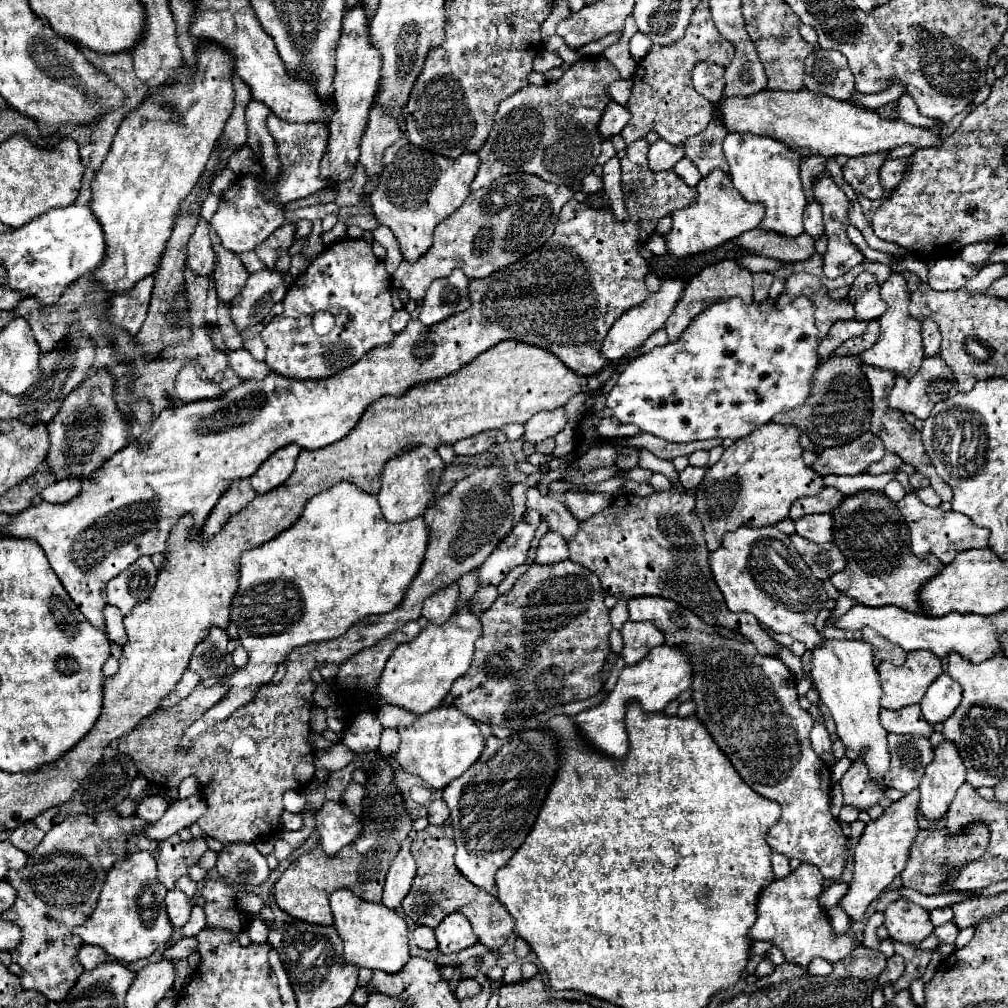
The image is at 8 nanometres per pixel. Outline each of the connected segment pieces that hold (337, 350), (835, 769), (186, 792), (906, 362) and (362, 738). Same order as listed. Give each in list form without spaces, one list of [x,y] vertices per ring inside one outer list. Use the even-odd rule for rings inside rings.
[[[345,238],[325,248],[325,252],[309,264],[309,270],[289,288],[283,306],[285,312],[265,326],[261,338],[267,344],[265,362],[275,374],[287,378],[331,378],[361,360],[375,346],[393,342],[395,338],[389,328],[395,312],[391,306],[391,276],[367,240]],[[317,310],[329,310],[337,320],[327,336],[317,336],[311,328],[313,312]]]
[[[842,758],[831,768],[831,780],[833,783],[839,783],[843,775],[849,769],[851,761],[848,758]]]
[[[195,776],[185,778],[181,782],[181,786],[179,786],[179,798],[189,798],[189,796],[193,796],[197,792],[199,792],[199,780]]]
[[[891,274],[889,280],[881,286],[881,298],[887,304],[887,312],[879,318],[881,328],[879,328],[879,340],[873,348],[865,350],[859,358],[863,364],[881,368],[881,370],[891,370],[897,376],[911,378],[923,362],[923,342],[921,342],[921,322],[915,318],[909,318],[909,292],[907,284],[901,274]]]
[[[363,710],[353,716],[353,722],[347,720],[349,730],[343,734],[343,744],[349,746],[355,754],[377,750],[379,738],[383,732],[381,722],[377,720],[377,714],[369,714],[369,710]]]

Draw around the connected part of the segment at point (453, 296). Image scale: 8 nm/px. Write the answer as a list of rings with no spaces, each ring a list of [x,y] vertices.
[[[453,270],[449,278],[439,278],[437,282],[431,282],[425,302],[421,304],[419,320],[425,326],[433,326],[453,314],[467,310],[469,306],[469,280],[465,278],[465,274],[461,274],[461,270]]]

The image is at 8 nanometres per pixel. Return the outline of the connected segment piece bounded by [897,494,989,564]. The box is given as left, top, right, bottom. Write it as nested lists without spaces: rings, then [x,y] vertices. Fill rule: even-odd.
[[[905,494],[905,498],[897,502],[897,508],[901,510],[903,518],[909,524],[911,550],[919,558],[925,558],[927,554],[935,554],[943,564],[951,564],[953,558],[963,550],[989,546],[989,530],[973,526],[973,522],[969,518],[965,518],[963,514],[957,514],[953,510],[945,512],[941,508],[931,508],[931,506],[923,504],[915,494]]]

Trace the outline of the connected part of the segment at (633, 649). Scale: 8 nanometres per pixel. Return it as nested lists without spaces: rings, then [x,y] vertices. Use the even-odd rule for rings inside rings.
[[[627,622],[621,630],[623,636],[623,660],[627,666],[641,662],[651,648],[663,644],[663,634],[649,622]]]

